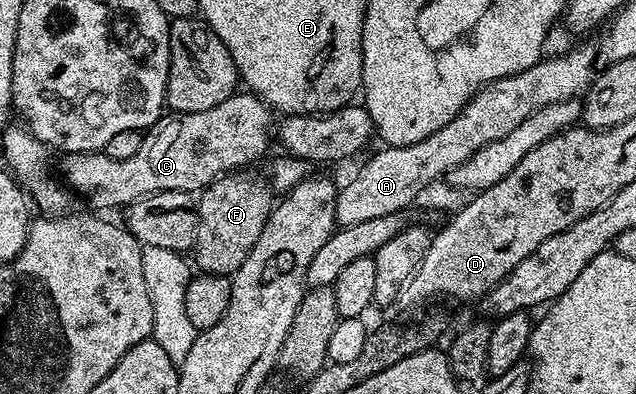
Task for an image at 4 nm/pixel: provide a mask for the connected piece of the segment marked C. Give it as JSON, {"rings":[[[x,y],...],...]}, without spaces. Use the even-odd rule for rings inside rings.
{"rings":[[[235,91],[224,103],[208,107],[208,111],[167,116],[157,128],[143,136],[140,151],[128,159],[112,159],[104,151],[65,154],[61,158],[61,180],[66,180],[65,184],[78,193],[98,193],[98,205],[102,209],[125,207],[160,191],[184,191],[194,195],[222,174],[241,170],[249,166],[246,165],[249,161],[265,155],[270,141],[272,145],[270,116],[270,106],[259,97],[249,91]]]}

